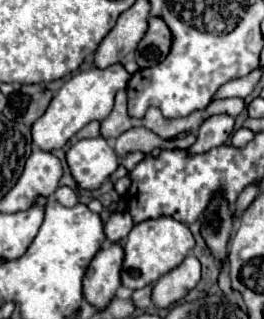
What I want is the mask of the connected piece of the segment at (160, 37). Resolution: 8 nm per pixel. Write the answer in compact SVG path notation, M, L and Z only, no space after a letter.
M151 17L149 29L147 29L145 37L141 39L137 53L135 53L137 65L139 67L159 65L167 57L167 53L171 49L171 41L173 41L173 37L171 37L171 31L165 25L165 21L161 21L161 17Z

